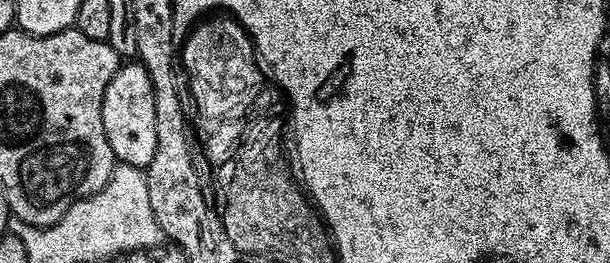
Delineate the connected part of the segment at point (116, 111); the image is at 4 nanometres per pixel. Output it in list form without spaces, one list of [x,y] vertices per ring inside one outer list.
[[[140,60],[125,61],[114,72],[102,100],[102,123],[117,163],[146,168],[154,160],[158,132],[154,132],[154,84]]]

